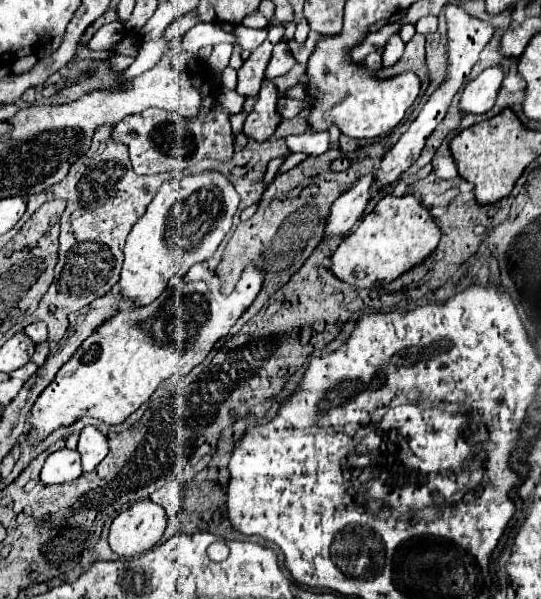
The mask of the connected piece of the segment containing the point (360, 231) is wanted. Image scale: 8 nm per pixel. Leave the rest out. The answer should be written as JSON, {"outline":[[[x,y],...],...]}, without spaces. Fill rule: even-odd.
{"outline":[[[386,195],[378,201],[372,213],[368,213],[356,231],[346,235],[332,253],[330,271],[354,287],[372,287],[376,283],[388,283],[400,273],[420,263],[438,245],[440,231],[428,209],[412,195],[394,197]]]}

